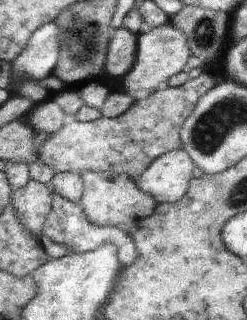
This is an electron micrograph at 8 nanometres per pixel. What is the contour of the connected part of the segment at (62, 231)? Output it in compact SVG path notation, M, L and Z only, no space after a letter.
M55 191L52 193L52 208L43 224L42 230L53 243L69 247L70 253L81 254L93 251L93 249L105 246L106 244L112 244L116 247L117 259L122 266L132 264L133 259L137 259L135 244L126 229L117 226L92 225L80 203L76 204L69 201Z

